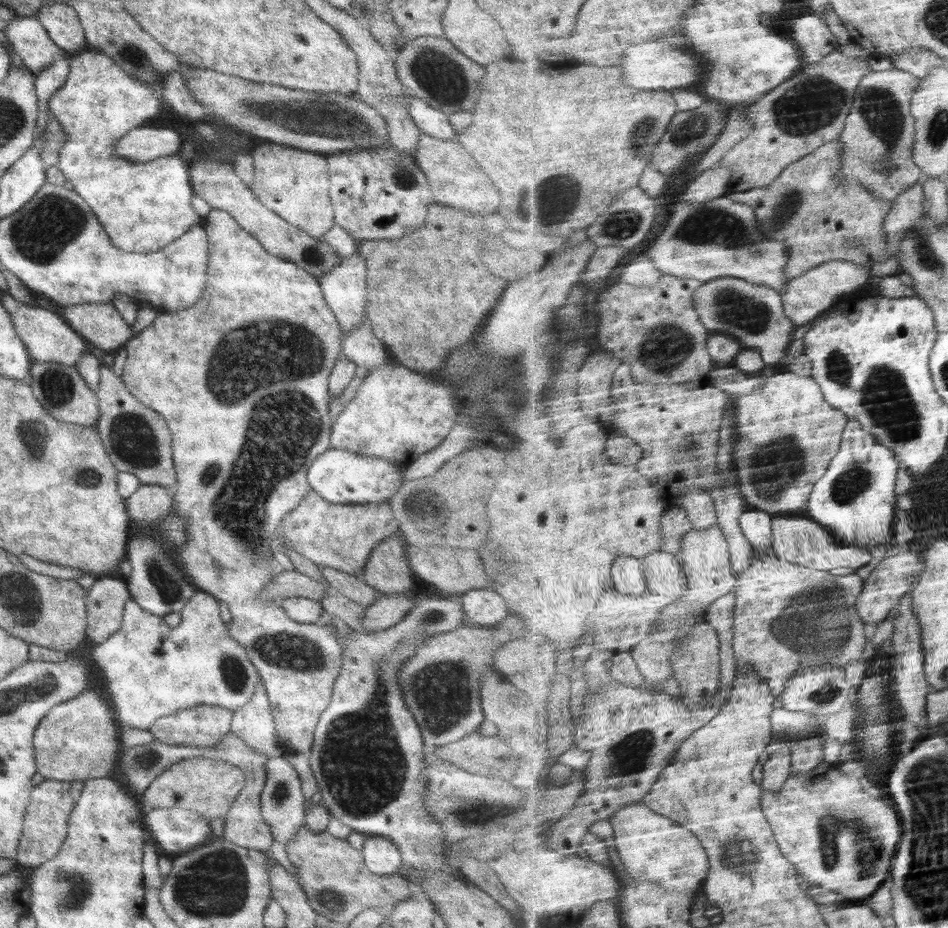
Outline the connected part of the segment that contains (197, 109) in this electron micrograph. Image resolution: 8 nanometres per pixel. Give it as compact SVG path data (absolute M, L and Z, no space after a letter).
M168 72L162 78L161 86L164 91L165 104L170 106L174 112L192 121L203 123L207 121L206 108L192 97L192 93L186 87L182 72Z

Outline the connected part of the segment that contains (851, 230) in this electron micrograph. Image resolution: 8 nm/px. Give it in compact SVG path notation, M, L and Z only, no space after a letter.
M840 140L821 146L816 152L791 164L772 184L746 192L735 192L733 200L754 209L759 228L765 236L787 242L791 248L785 274L789 280L800 278L813 268L833 260L849 260L856 264L882 264L892 257L887 244L885 222L894 210L894 201L874 196L859 180L841 180L839 172L845 161L845 144Z

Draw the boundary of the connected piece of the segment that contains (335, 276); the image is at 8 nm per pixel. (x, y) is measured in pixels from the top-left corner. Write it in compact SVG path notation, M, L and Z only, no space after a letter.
M355 252L350 258L341 259L330 272L322 275L319 280L325 301L335 314L340 325L341 334L354 330L366 321L365 308L367 303L367 266L365 256Z

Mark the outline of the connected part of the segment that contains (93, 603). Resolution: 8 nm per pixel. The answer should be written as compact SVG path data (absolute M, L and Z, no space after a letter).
M107 576L94 582L85 596L88 611L86 636L92 642L101 643L121 627L124 605L129 598L124 581Z

